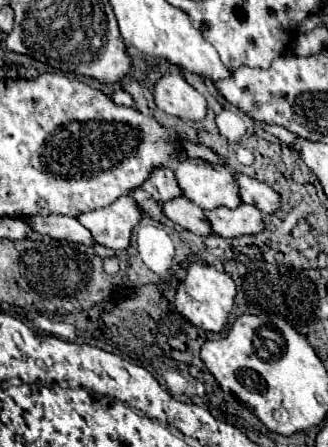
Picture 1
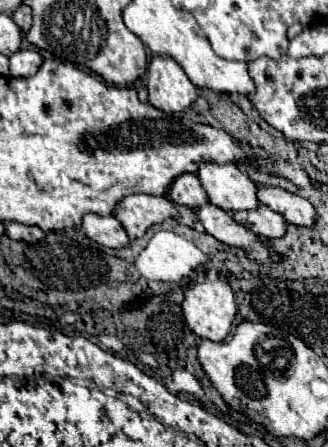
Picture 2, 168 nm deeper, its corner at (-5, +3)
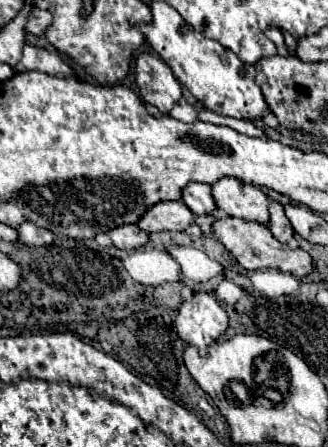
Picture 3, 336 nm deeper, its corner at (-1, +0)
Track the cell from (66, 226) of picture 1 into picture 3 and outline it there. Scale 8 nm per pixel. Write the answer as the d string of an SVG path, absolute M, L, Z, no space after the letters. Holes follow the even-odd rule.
M122 224L122 226L116 226L116 228L108 230L106 234L112 240L112 244L116 248L122 248L122 250L142 248L148 240L148 234L142 232L136 224Z

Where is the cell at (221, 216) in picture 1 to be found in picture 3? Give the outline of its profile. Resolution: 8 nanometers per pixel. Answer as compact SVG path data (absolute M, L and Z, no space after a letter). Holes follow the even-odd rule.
M270 202L268 210L270 210L270 220L266 226L270 228L270 232L276 240L286 242L294 234L294 230L292 230L292 226L284 214L284 206L280 202Z

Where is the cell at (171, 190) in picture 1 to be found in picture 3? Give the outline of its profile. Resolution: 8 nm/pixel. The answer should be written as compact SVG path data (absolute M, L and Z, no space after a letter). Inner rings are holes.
M190 182L182 190L182 202L192 210L192 214L210 214L216 208L210 196L210 186L202 182Z

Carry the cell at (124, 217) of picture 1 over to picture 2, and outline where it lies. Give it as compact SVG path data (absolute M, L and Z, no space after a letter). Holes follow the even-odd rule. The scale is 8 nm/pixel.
M130 195L116 205L114 217L124 225L130 239L138 239L152 225L164 223L166 219L178 219L180 213L168 197Z

